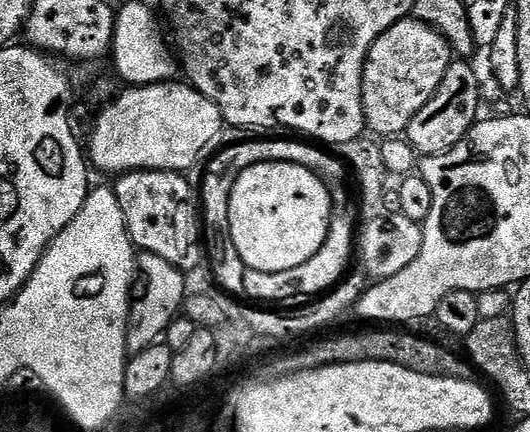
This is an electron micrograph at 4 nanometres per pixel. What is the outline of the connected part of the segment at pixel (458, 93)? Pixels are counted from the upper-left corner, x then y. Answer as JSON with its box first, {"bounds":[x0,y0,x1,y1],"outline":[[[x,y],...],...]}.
{"bounds":[407,61,481,156],"outline":[[[455,61],[447,69],[439,89],[429,98],[427,105],[409,122],[407,138],[418,156],[442,155],[455,145],[466,142],[474,123],[478,122],[477,110],[481,107],[481,79],[469,61]]]}

